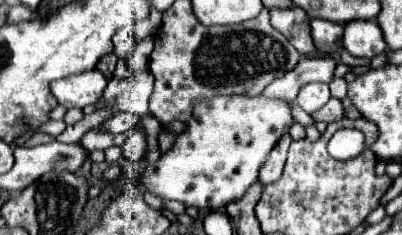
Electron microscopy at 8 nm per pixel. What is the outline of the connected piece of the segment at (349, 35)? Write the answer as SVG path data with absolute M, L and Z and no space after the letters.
M376 21L346 23L342 43L344 43L344 49L354 57L372 59L386 51L386 41Z

